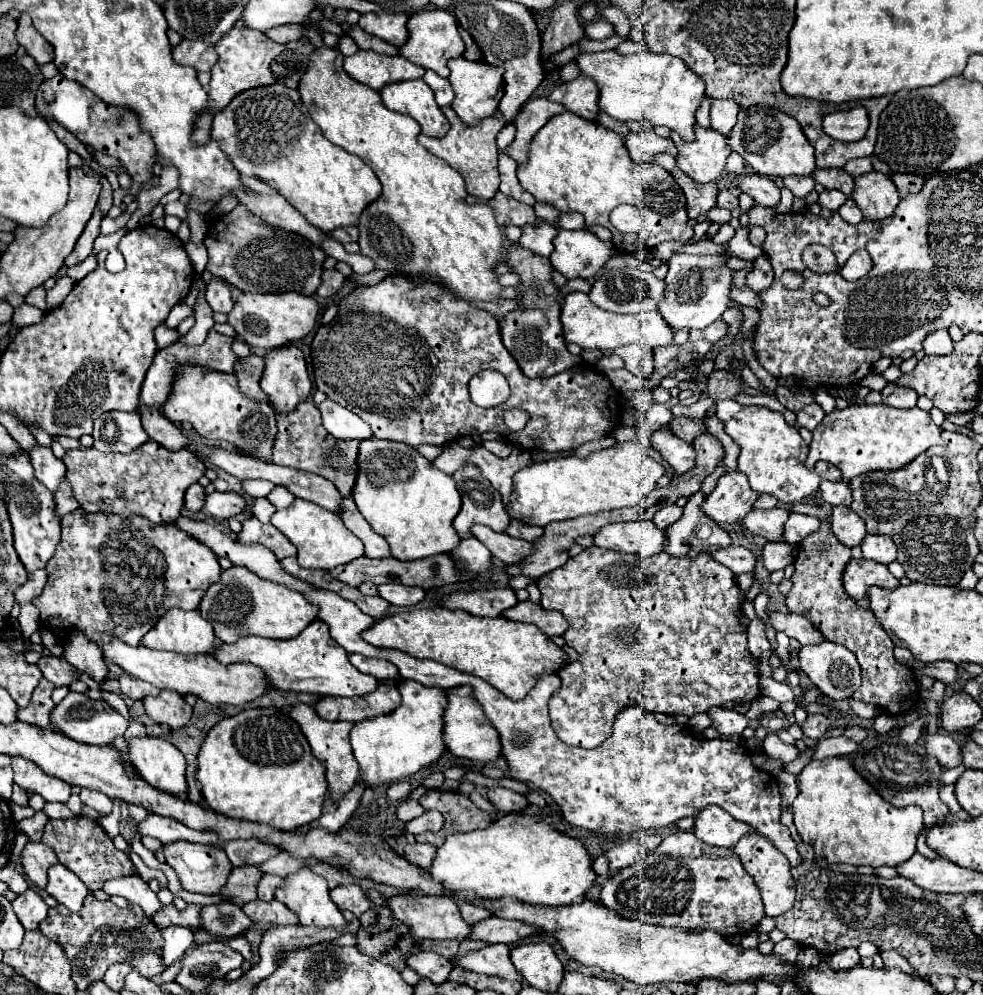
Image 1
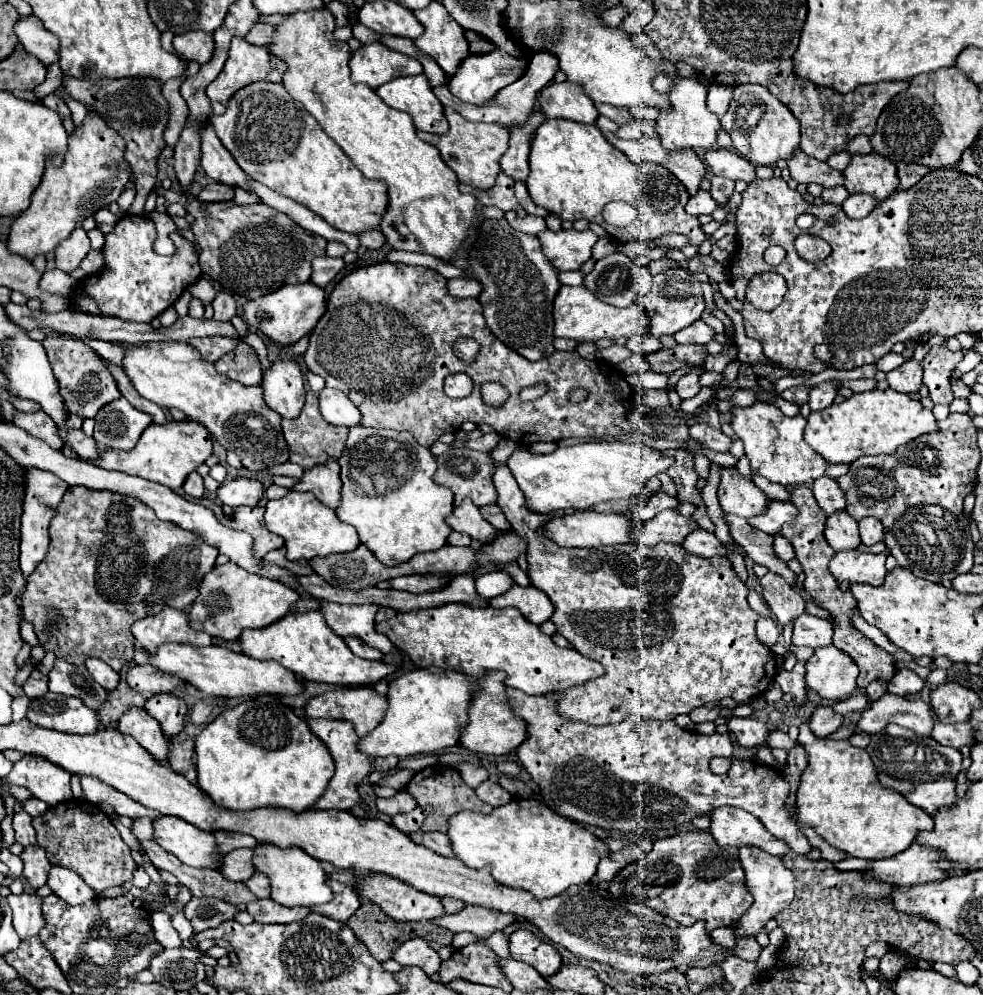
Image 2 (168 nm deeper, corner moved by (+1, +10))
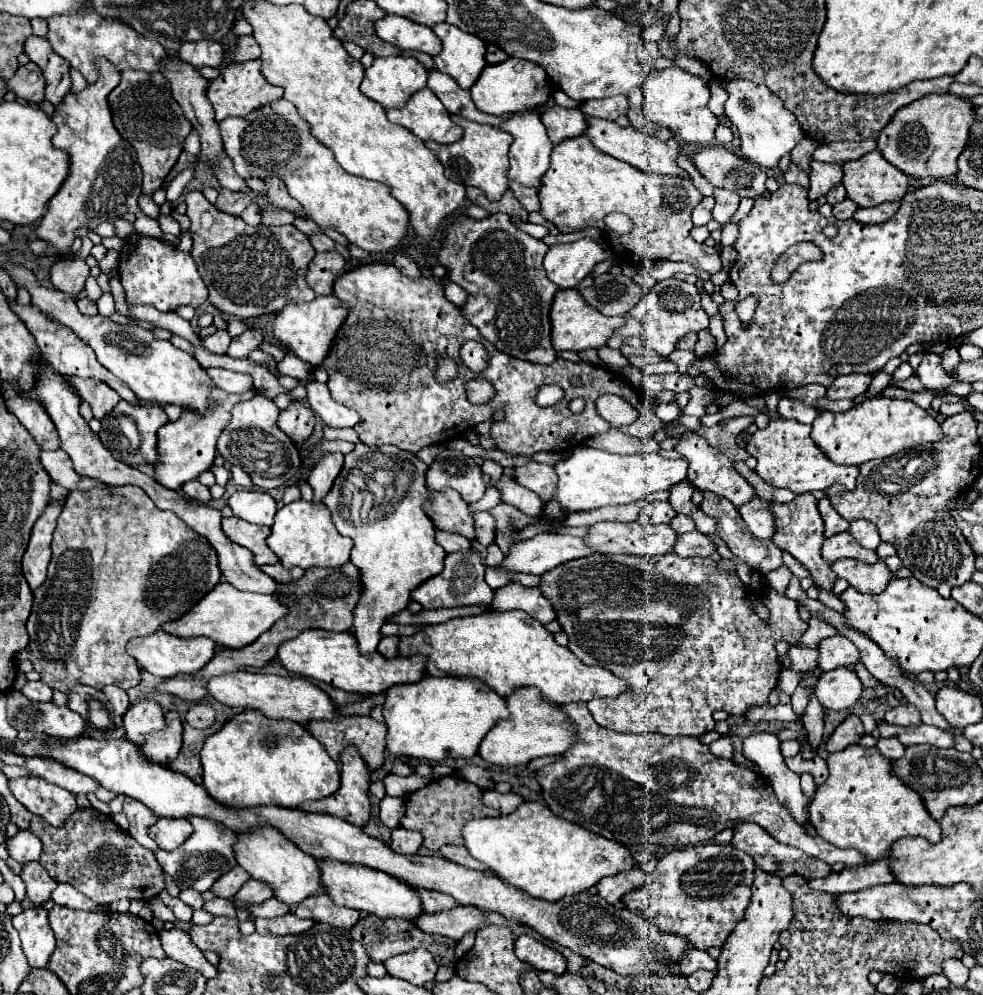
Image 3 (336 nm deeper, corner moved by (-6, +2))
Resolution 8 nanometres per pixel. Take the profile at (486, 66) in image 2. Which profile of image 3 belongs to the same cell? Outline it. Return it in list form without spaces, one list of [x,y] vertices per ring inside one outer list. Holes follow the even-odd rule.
[[[508,59],[498,65],[486,65],[484,73],[474,83],[470,93],[472,93],[472,101],[480,111],[502,115],[502,113],[516,113],[516,111],[546,105],[552,93],[552,85],[544,69],[540,69],[540,65],[530,61],[520,61],[520,59]]]

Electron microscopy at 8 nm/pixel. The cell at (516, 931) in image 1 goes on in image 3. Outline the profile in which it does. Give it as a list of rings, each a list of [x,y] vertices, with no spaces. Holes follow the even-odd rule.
[[[458,905],[448,911],[418,915],[416,919],[412,919],[412,923],[424,933],[446,935],[446,937],[458,941],[464,937],[464,933],[482,929],[486,925],[486,919],[484,919],[484,913],[476,907]]]

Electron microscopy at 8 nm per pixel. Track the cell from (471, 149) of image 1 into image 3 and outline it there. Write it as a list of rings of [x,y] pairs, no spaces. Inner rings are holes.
[[[452,115],[452,121],[464,129],[462,141],[450,143],[450,145],[440,145],[440,143],[428,141],[426,147],[444,165],[444,175],[450,181],[478,187],[478,189],[482,189],[486,193],[486,197],[490,201],[500,199],[504,195],[504,191],[508,189],[506,173],[508,173],[508,149],[510,149],[510,143],[514,141],[512,135],[498,129],[498,127],[472,123],[472,121],[468,121],[468,119],[460,117],[460,115]]]

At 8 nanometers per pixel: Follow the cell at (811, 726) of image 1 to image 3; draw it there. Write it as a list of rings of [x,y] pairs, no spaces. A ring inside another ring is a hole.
[[[850,715],[844,723],[840,723],[836,727],[836,731],[830,735],[828,743],[826,743],[826,749],[828,753],[836,753],[836,751],[842,751],[850,745],[856,745],[862,735],[864,735],[864,727],[862,727],[862,721],[858,715]]]

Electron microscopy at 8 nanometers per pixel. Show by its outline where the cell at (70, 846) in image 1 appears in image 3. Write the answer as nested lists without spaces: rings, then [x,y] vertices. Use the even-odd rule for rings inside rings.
[[[78,809],[64,829],[48,825],[42,817],[32,817],[30,831],[42,841],[40,863],[44,869],[58,883],[76,887],[98,905],[110,905],[120,899],[150,901],[166,889],[154,853],[120,829],[112,817],[96,809]]]

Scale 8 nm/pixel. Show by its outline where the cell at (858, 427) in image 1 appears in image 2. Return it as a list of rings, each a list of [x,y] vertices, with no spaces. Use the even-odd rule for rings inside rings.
[[[893,389],[853,393],[843,403],[833,403],[823,411],[811,413],[805,427],[807,445],[831,463],[853,463],[861,455],[891,455],[899,445],[917,439],[923,433],[933,433],[937,421],[929,409],[909,395]]]

